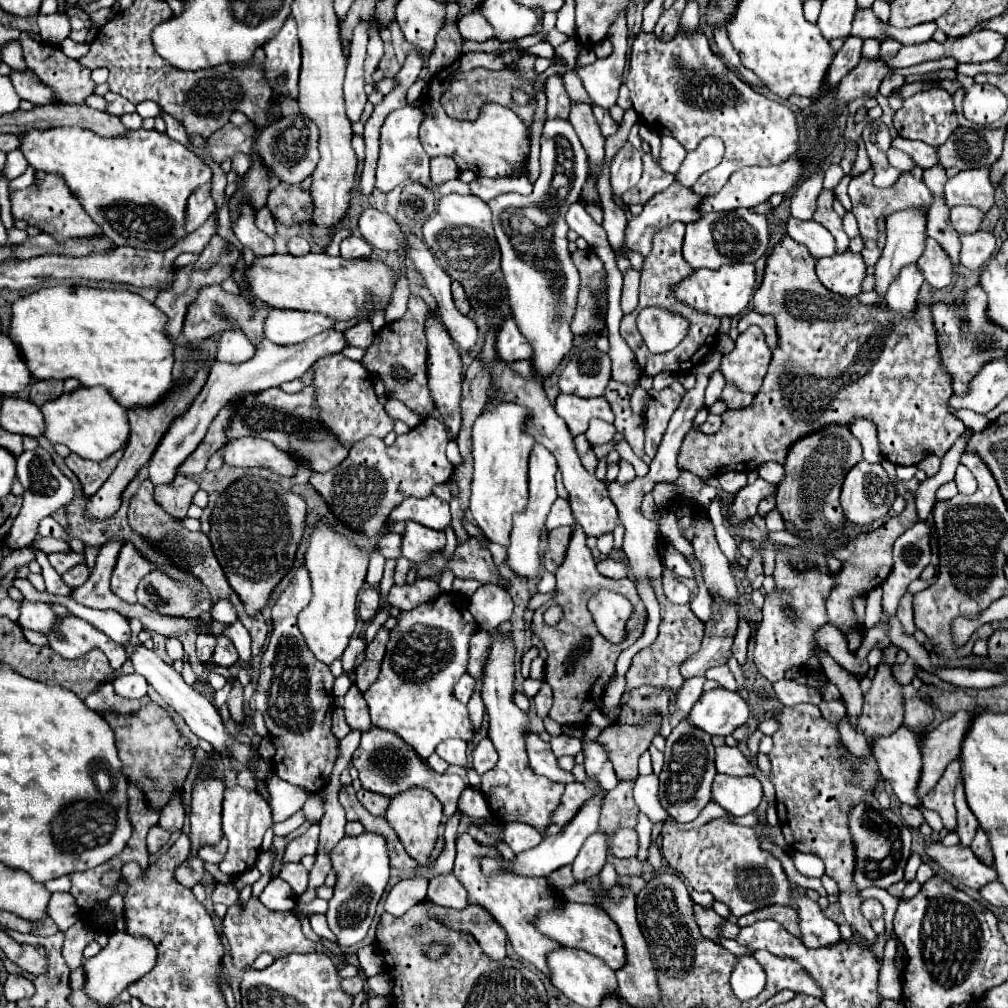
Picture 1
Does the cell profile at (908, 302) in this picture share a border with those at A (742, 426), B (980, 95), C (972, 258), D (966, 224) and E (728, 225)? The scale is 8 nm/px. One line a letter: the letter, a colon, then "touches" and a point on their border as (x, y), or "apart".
A: touches (899, 314)
B: apart
C: apart
D: apart
E: apart

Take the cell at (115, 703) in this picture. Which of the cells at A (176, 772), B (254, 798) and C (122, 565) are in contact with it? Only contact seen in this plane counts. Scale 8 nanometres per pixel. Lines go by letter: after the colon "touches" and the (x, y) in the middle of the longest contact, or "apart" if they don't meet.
A: touches (127, 713)
B: apart
C: apart

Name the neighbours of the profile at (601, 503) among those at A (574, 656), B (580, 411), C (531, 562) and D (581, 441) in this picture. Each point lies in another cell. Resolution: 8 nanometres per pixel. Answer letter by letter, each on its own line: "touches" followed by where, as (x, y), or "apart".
A: touches (581, 528)
B: touches (564, 421)
C: touches (550, 452)
D: touches (579, 458)

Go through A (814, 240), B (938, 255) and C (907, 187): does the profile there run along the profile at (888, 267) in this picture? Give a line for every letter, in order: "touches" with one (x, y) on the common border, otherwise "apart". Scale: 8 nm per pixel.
A: apart
B: touches (922, 251)
C: touches (906, 209)

